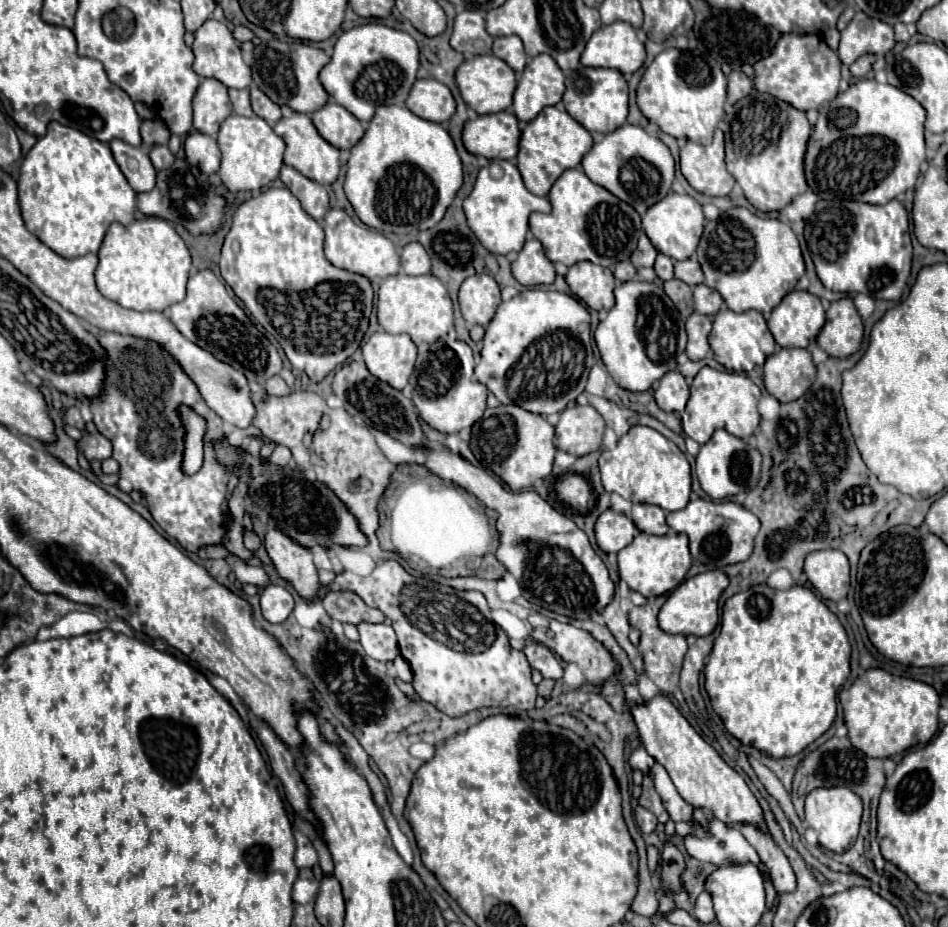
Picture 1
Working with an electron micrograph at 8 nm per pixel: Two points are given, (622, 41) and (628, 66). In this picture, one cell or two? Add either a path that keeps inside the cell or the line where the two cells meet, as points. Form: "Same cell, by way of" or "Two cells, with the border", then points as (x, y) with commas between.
Same cell, by way of (621, 59)

